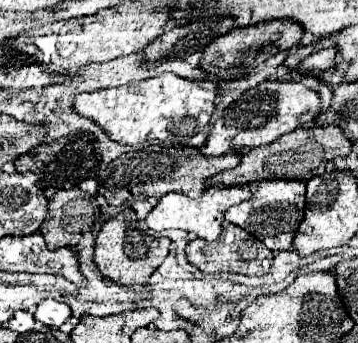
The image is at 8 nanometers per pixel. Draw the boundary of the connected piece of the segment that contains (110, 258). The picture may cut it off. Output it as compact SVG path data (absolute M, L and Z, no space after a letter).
M124 209L114 219L106 221L96 237L94 263L102 273L102 277L116 285L136 285L136 283L146 285L150 275L162 265L162 261L168 255L170 239L166 237L156 239L150 235L144 235L136 225L138 225L136 213L132 209Z

